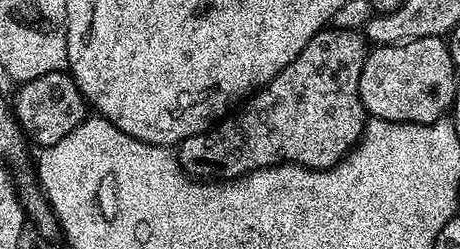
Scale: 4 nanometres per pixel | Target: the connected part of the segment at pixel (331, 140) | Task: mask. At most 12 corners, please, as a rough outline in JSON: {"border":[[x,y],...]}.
{"border":[[324,28],[177,145],[192,178],[338,164],[365,127],[362,31]]}

